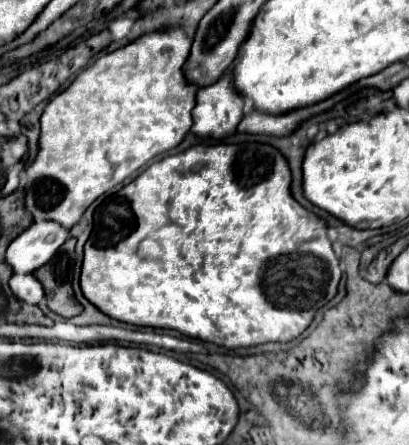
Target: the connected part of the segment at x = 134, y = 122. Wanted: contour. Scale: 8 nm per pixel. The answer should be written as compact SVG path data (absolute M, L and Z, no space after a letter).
M166 26L160 32L142 34L132 44L100 56L92 66L82 70L66 90L48 102L40 118L40 152L26 170L28 184L24 204L34 220L56 220L70 230L100 194L126 180L160 152L184 140L192 128L192 108L196 106L198 90L198 86L190 84L182 74L190 48L192 36L188 36L182 26Z

